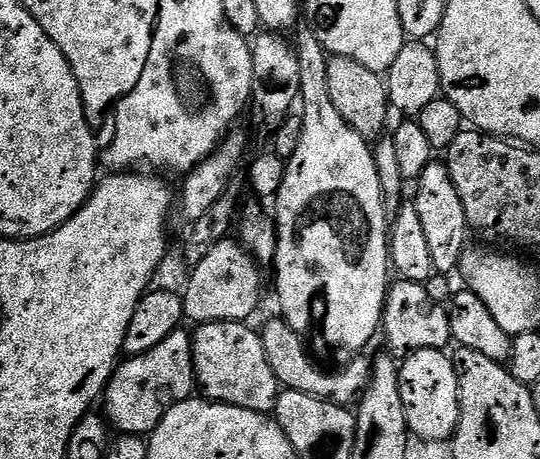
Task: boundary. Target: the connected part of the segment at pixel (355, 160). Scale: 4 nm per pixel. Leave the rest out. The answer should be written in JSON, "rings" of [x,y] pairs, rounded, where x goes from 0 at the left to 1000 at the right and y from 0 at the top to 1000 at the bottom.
{"rings":[[[561,46],[544,61],[543,100],[546,115],[556,133],[556,203],[557,218],[557,257],[561,261],[561,279],[557,281],[557,316],[550,316],[550,333],[543,333],[539,346],[530,349],[524,392],[520,394],[520,412],[517,423],[507,427],[509,468],[506,466],[506,484],[509,490],[509,560],[506,566],[506,584],[509,582],[509,634],[517,641],[517,669],[520,691],[530,704],[543,715],[552,730],[567,732],[569,710],[576,704],[576,675],[581,673],[583,660],[600,660],[606,667],[606,680],[598,686],[598,730],[620,756],[637,756],[643,765],[657,765],[650,769],[665,769],[672,754],[685,743],[693,730],[700,732],[706,721],[709,702],[709,667],[717,654],[717,636],[720,632],[720,606],[717,608],[717,590],[726,588],[724,558],[720,553],[720,475],[709,444],[706,420],[706,397],[698,381],[698,362],[693,357],[693,333],[689,314],[672,301],[669,290],[661,290],[639,264],[639,255],[631,255],[631,246],[624,246],[617,220],[609,220],[609,150],[606,148],[606,131],[609,126],[604,107],[594,98],[594,89],[587,89],[587,72],[576,61],[576,52]]]}

